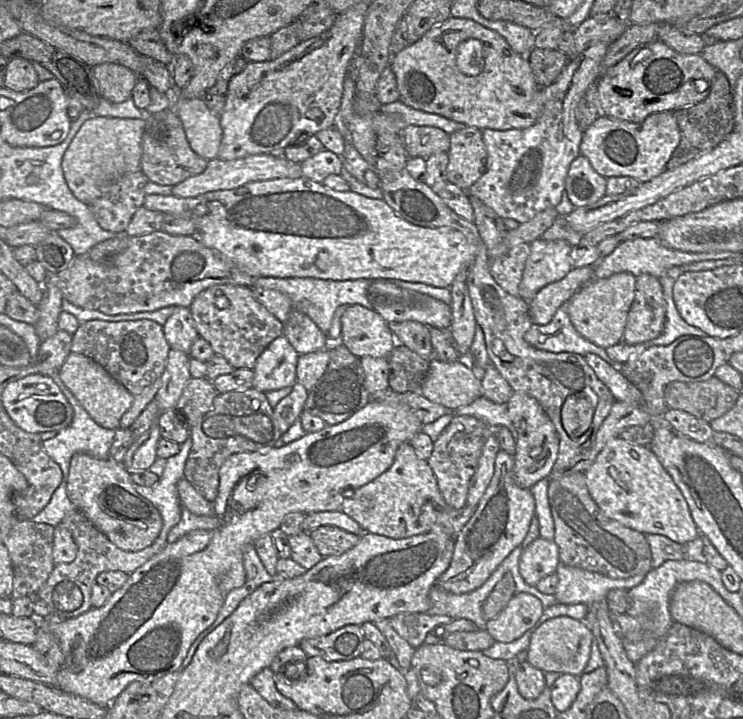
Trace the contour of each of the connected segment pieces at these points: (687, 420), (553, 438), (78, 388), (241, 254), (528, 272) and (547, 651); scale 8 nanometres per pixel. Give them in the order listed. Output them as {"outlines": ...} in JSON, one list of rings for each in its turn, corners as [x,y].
{"outlines":[[[[667,409],[664,418],[673,431],[699,443],[712,443],[714,431],[710,424],[679,409]]],[[[513,392],[506,404],[516,440],[514,454],[515,481],[519,487],[530,489],[538,481],[551,476],[558,458],[559,437],[543,407],[532,396]]],[[[71,352],[61,366],[58,375],[98,425],[114,430],[120,428],[120,419],[131,407],[133,396],[102,366],[85,355]]],[[[304,176],[256,181],[192,198],[146,195],[143,204],[149,210],[174,215],[192,215],[198,205],[205,205],[207,213],[195,219],[197,239],[254,278],[386,279],[450,288],[461,269],[470,267],[476,256],[476,248],[457,230],[414,225],[400,217],[384,199],[336,191]]],[[[538,238],[531,242],[519,285],[519,297],[529,303],[543,287],[566,276],[573,268],[571,251],[572,246],[563,239]]],[[[567,616],[552,618],[541,624],[531,635],[527,659],[533,667],[543,672],[557,672],[580,676],[588,663],[593,634],[585,621]]]]}

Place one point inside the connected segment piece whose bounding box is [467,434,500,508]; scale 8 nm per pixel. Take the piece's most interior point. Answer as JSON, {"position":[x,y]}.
{"position":[479,482]}

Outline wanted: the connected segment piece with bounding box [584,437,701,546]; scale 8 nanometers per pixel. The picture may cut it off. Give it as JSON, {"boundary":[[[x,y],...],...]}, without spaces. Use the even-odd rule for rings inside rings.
{"boundary":[[[613,438],[584,474],[591,497],[610,519],[645,535],[666,536],[682,546],[701,535],[683,494],[649,447]]]}

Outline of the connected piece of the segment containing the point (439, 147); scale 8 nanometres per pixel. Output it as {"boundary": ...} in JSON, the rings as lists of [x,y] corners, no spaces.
{"boundary":[[[407,125],[401,131],[405,150],[410,157],[428,157],[438,153],[448,153],[450,134],[433,126]]]}

